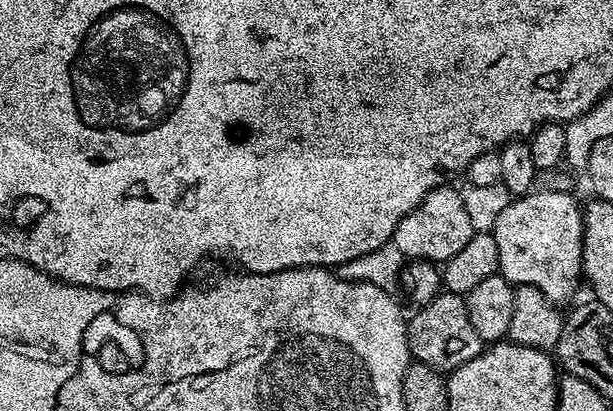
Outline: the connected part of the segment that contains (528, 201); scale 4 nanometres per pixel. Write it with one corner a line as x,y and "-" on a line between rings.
538,188
523,197
510,200
500,212
492,230
495,247
499,247
499,273
507,278
510,285
530,285
554,303
572,302
573,292
577,289
577,280
582,280
581,256
583,255
583,231
585,230
585,215
582,202
576,201
573,193
549,191

